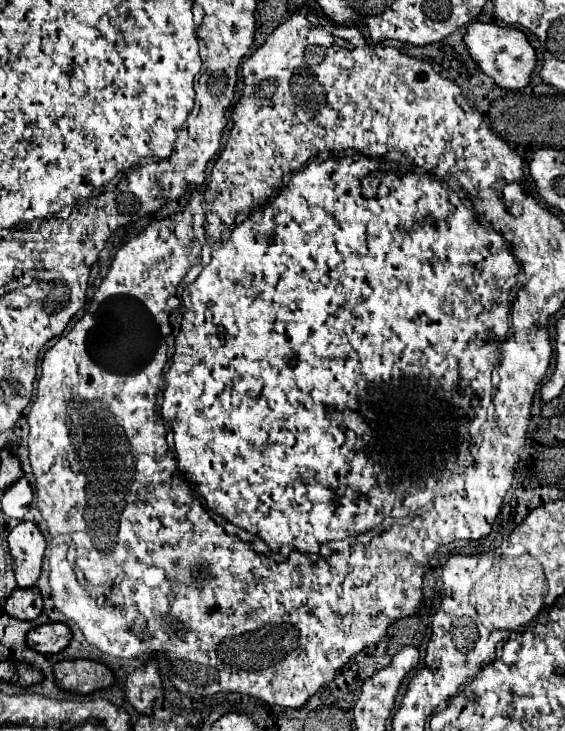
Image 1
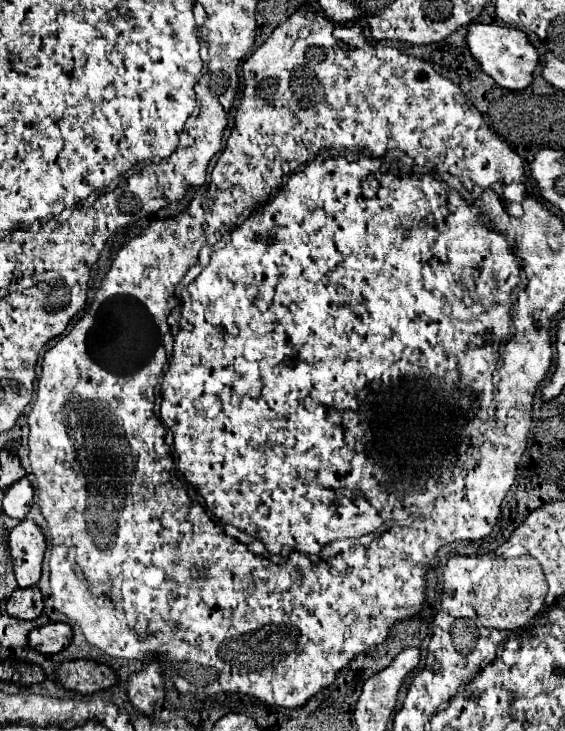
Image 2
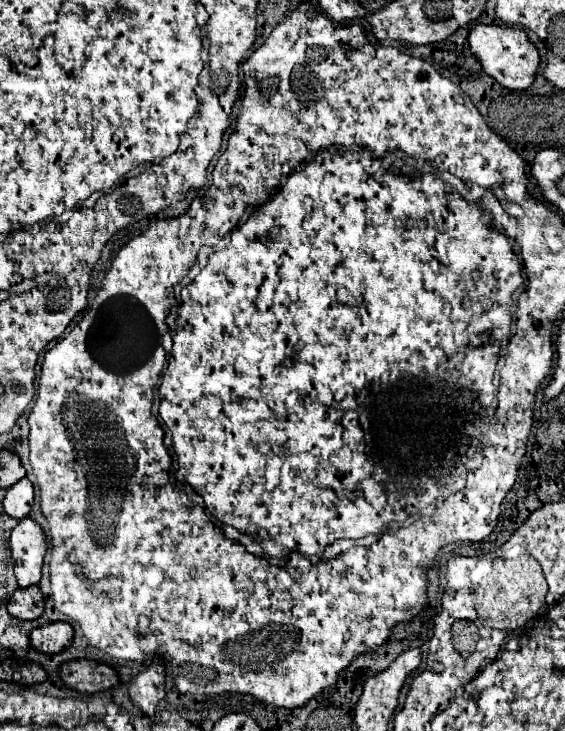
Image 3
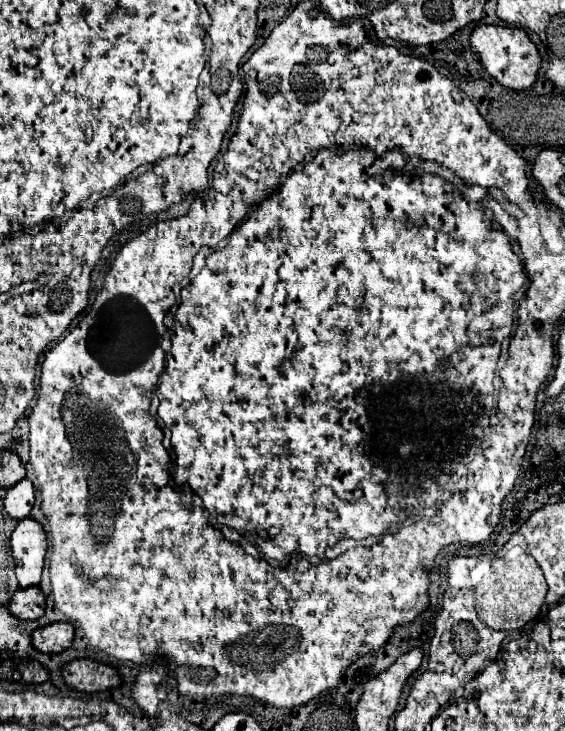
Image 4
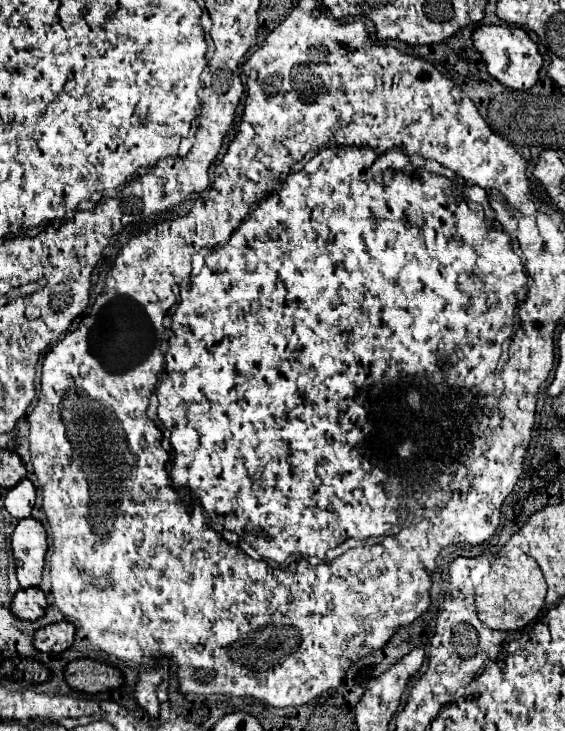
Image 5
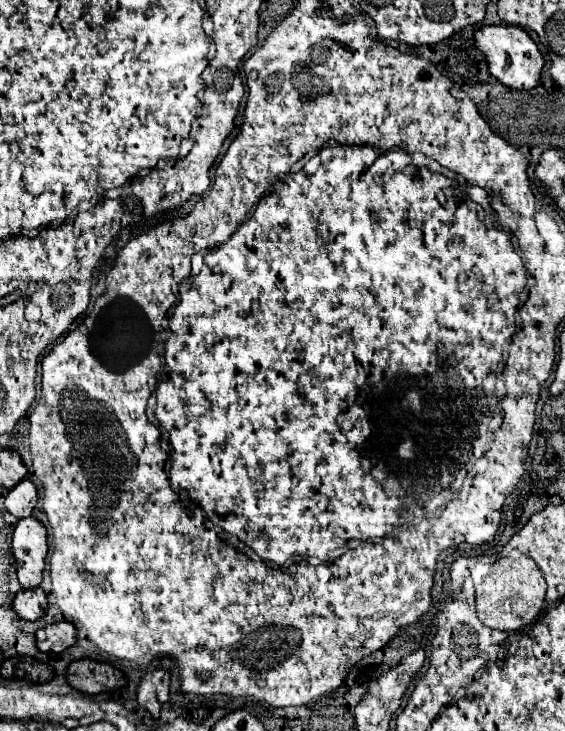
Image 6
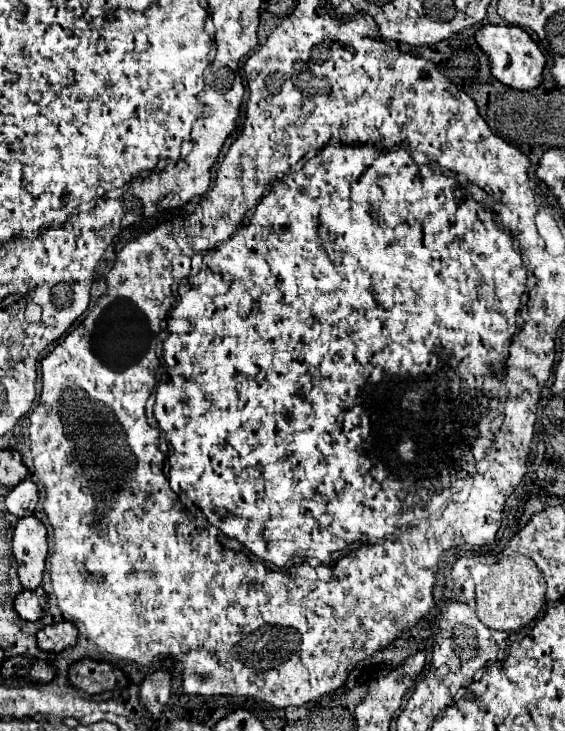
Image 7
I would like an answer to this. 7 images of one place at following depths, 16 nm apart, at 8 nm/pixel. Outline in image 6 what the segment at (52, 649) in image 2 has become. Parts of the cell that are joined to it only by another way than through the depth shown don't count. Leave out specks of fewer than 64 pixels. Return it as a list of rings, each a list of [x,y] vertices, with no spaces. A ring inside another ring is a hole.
[[[56,622],[36,632],[36,648],[42,652],[64,652],[74,644],[76,628],[72,622]]]

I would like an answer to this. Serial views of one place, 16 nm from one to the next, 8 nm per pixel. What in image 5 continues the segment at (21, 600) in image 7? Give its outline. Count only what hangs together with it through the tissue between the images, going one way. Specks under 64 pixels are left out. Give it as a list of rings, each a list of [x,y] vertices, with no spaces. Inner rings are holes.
[[[40,588],[18,590],[16,596],[12,598],[10,610],[12,610],[12,614],[20,616],[22,620],[38,620],[40,616],[44,616],[46,596]]]

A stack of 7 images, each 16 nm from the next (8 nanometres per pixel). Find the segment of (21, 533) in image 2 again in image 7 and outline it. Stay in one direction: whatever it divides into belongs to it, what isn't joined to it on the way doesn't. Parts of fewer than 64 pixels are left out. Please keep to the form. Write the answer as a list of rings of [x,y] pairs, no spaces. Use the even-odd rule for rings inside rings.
[[[28,516],[18,520],[14,528],[12,554],[18,562],[20,584],[28,590],[38,588],[42,582],[46,554],[48,554],[46,528],[38,518]]]

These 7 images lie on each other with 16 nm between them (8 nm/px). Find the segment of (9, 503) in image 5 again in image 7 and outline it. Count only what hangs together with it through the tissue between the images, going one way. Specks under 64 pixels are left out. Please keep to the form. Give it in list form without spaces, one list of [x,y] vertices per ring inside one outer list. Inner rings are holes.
[[[22,480],[6,496],[6,508],[16,518],[30,516],[34,512],[34,508],[36,508],[36,502],[38,502],[38,488],[30,480]]]

